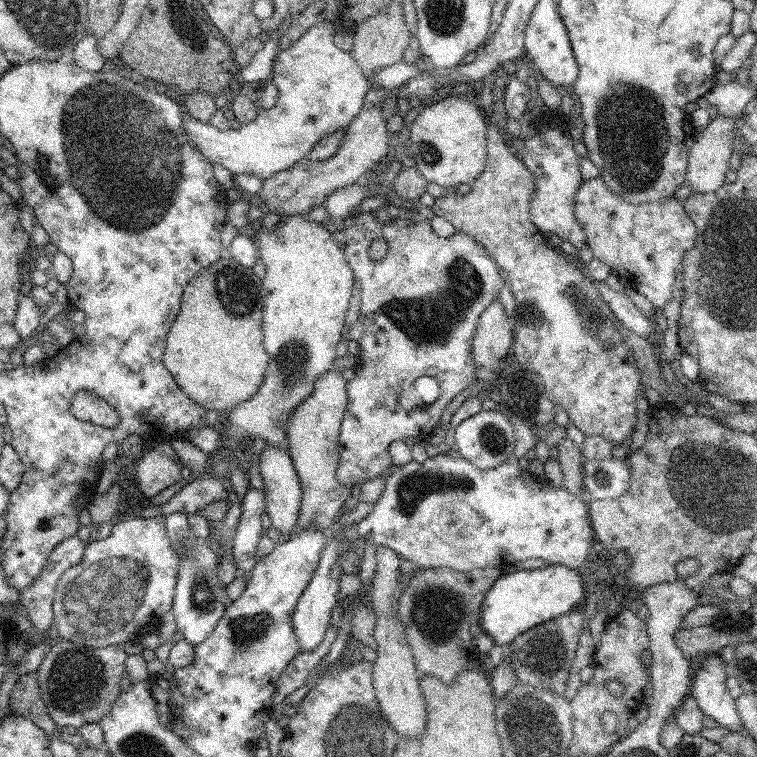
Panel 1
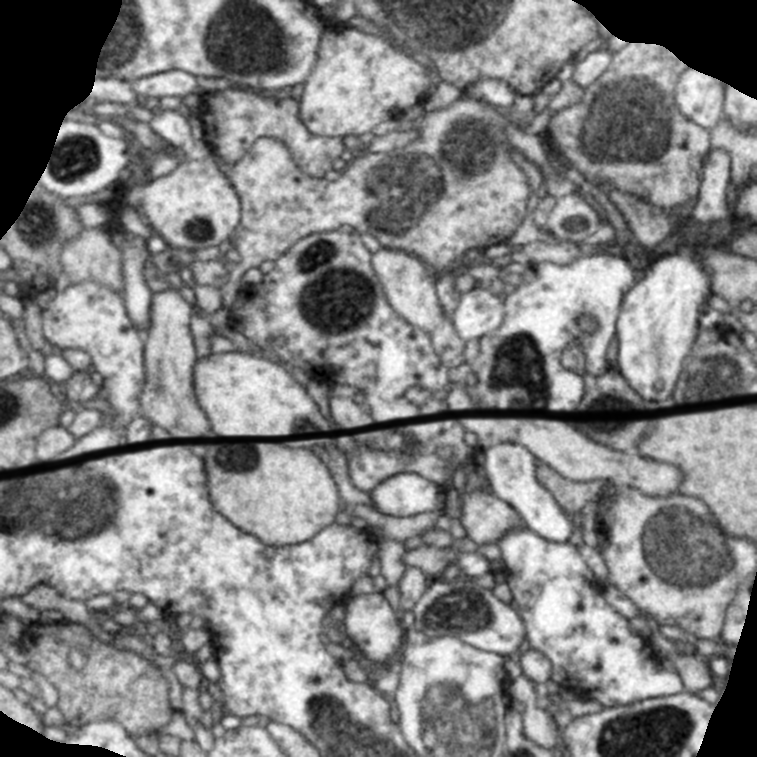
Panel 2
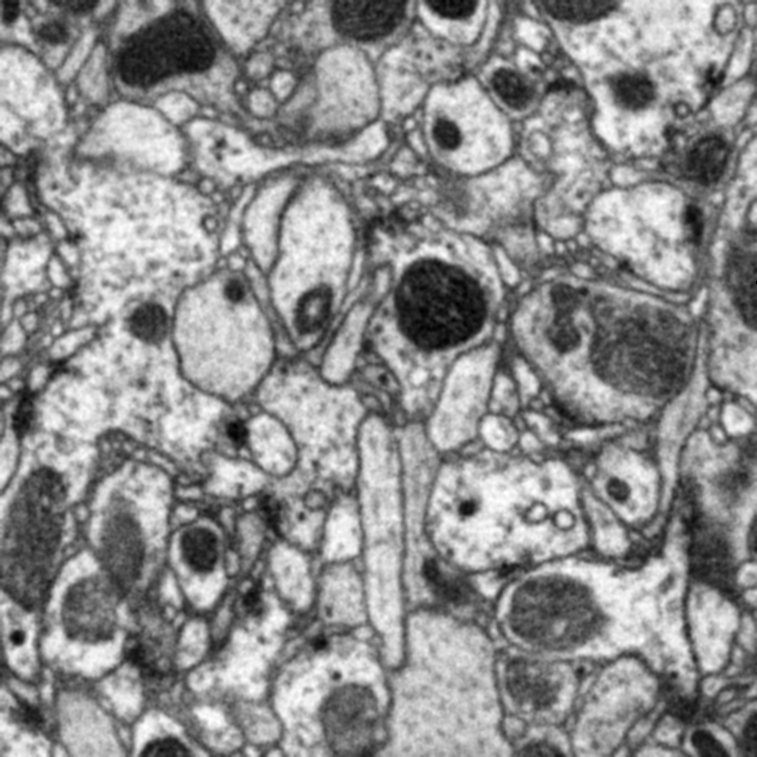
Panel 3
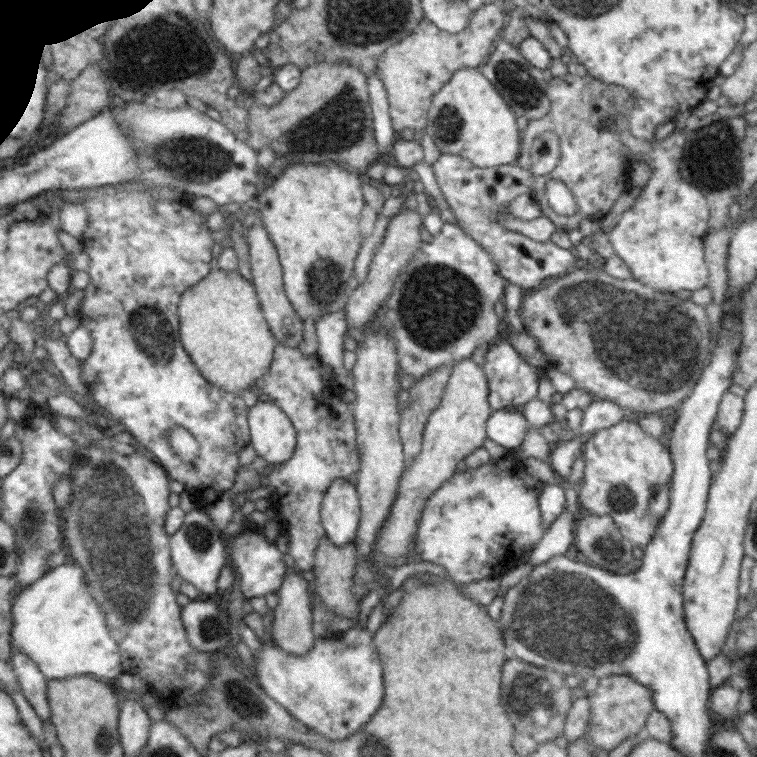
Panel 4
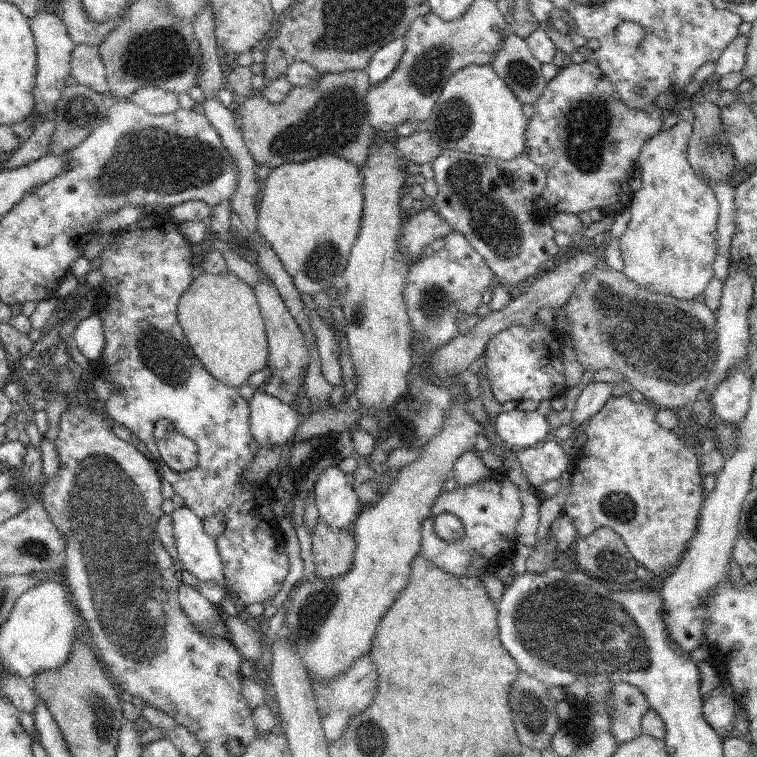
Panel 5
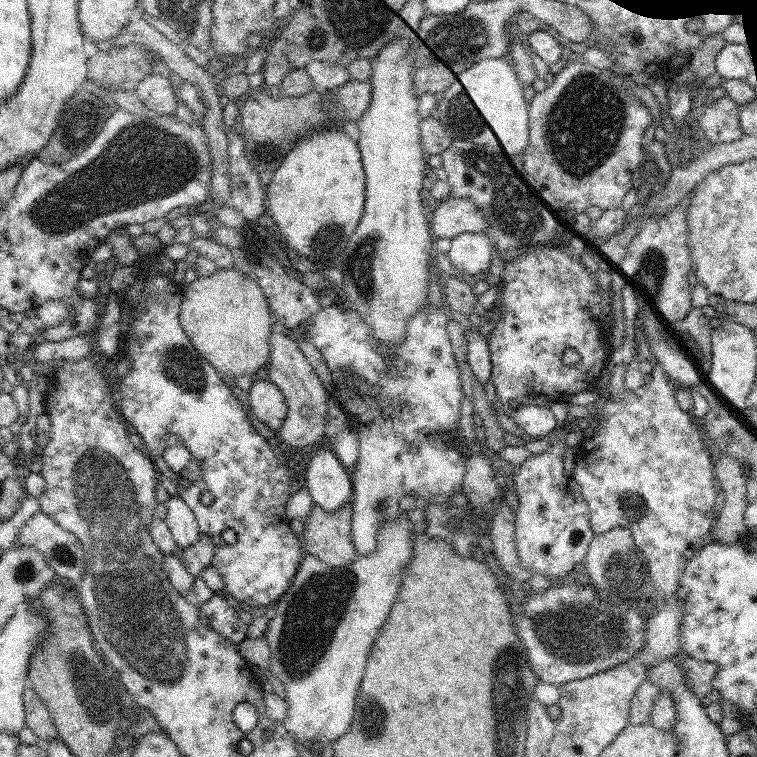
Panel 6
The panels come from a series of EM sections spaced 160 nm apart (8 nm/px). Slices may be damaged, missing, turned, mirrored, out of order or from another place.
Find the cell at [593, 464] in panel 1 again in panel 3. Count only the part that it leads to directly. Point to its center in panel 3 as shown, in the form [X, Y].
[629, 481]

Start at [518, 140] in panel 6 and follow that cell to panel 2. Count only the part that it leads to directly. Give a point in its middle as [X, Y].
[196, 206]

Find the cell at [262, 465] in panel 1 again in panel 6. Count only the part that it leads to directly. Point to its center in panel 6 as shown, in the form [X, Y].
[268, 404]

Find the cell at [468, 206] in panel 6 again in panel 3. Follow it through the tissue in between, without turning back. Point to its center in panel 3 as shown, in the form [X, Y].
[339, 361]

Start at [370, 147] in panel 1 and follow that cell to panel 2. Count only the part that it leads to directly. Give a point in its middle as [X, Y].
[169, 398]

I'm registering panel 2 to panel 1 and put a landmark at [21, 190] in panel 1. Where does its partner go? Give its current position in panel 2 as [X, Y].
[51, 605]

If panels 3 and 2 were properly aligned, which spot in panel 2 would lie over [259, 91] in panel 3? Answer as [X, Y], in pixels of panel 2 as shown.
[69, 370]

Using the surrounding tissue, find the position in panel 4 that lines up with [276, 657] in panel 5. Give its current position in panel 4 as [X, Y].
[276, 657]

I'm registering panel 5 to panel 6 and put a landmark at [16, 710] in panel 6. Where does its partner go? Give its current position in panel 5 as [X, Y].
[15, 711]

